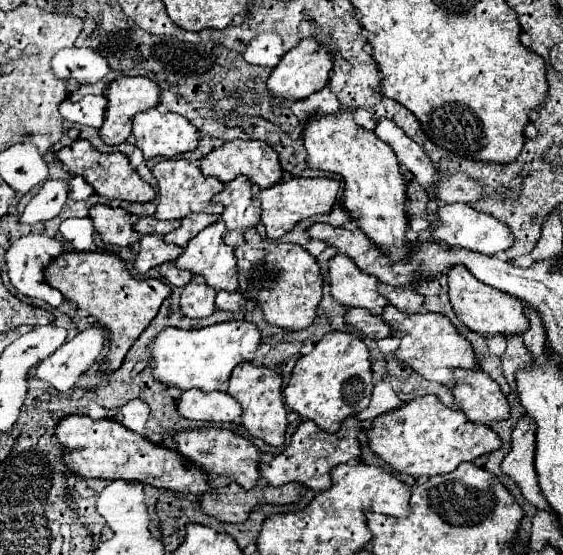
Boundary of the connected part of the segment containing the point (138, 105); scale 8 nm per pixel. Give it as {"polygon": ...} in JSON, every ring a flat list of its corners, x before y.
{"polygon":[[118,78,108,86,108,108,100,128,100,138,114,146,122,144,132,134,132,120,138,112,156,108,160,102,160,88,156,82,138,78]]}

